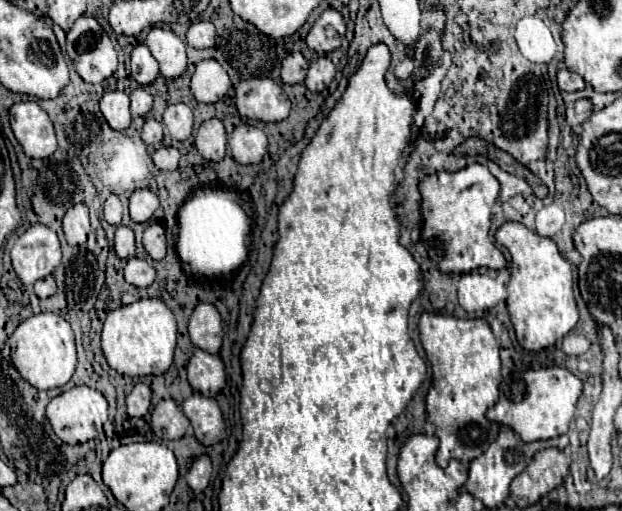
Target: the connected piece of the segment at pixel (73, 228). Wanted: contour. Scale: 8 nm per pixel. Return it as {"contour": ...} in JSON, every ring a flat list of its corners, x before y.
{"contour":[[75,204,63,218,63,232,69,244,85,244,89,234,89,210,85,204]]}

